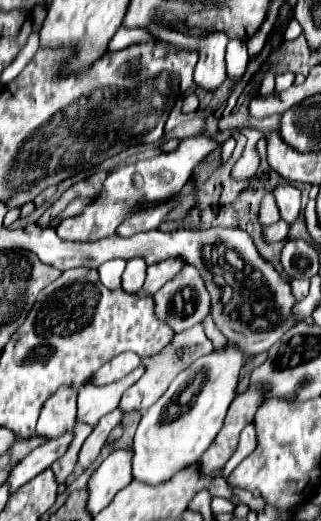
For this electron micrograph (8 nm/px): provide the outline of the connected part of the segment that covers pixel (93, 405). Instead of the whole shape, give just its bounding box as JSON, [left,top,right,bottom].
[76,367,144,427]

